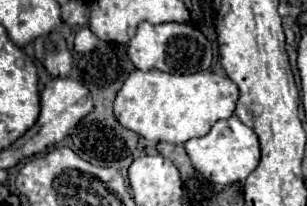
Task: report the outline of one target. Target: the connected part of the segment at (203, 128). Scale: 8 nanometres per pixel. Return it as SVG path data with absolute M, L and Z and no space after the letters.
M132 70L114 100L114 116L124 128L134 130L146 140L184 144L188 138L208 134L214 122L230 118L236 102L238 86L228 76L216 72L204 70L176 76L162 70Z

